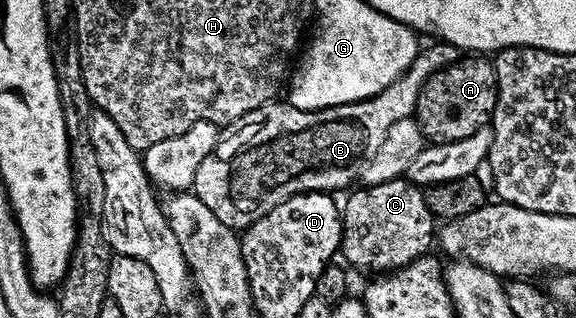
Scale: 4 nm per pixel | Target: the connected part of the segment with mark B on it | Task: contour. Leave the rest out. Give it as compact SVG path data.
M435 44L429 49L428 46L421 48L407 73L403 73L378 95L367 97L365 101L302 111L283 100L276 99L250 111L227 130L229 133L225 132L221 136L216 142L216 151L206 155L206 159L202 159L202 167L198 167L194 175L191 192L202 203L206 203L226 227L243 231L249 229L258 219L262 219L262 215L274 211L278 203L286 203L286 199L299 193L323 193L344 188L347 190L353 184L351 181L355 177L357 180L368 166L368 162L374 159L378 147L382 147L382 143L387 139L390 127L394 127L398 119L406 119L415 114L420 93L426 82L432 78L432 74L461 60L461 50L455 49L453 45Z

